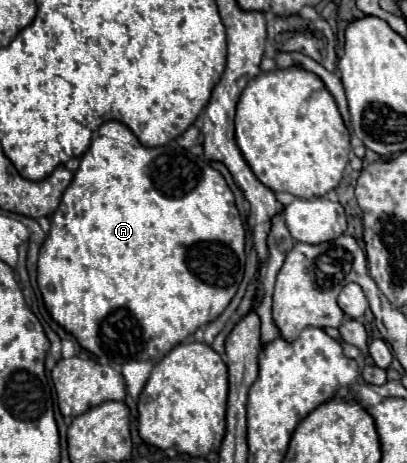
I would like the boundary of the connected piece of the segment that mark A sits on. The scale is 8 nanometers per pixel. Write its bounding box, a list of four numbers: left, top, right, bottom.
[38,121,246,365]

